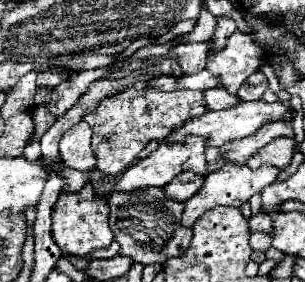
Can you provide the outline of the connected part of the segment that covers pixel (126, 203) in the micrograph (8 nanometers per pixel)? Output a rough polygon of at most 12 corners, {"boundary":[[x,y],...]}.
{"boundary":[[162,188],[112,194],[120,254],[164,266],[188,250],[184,204]]}

